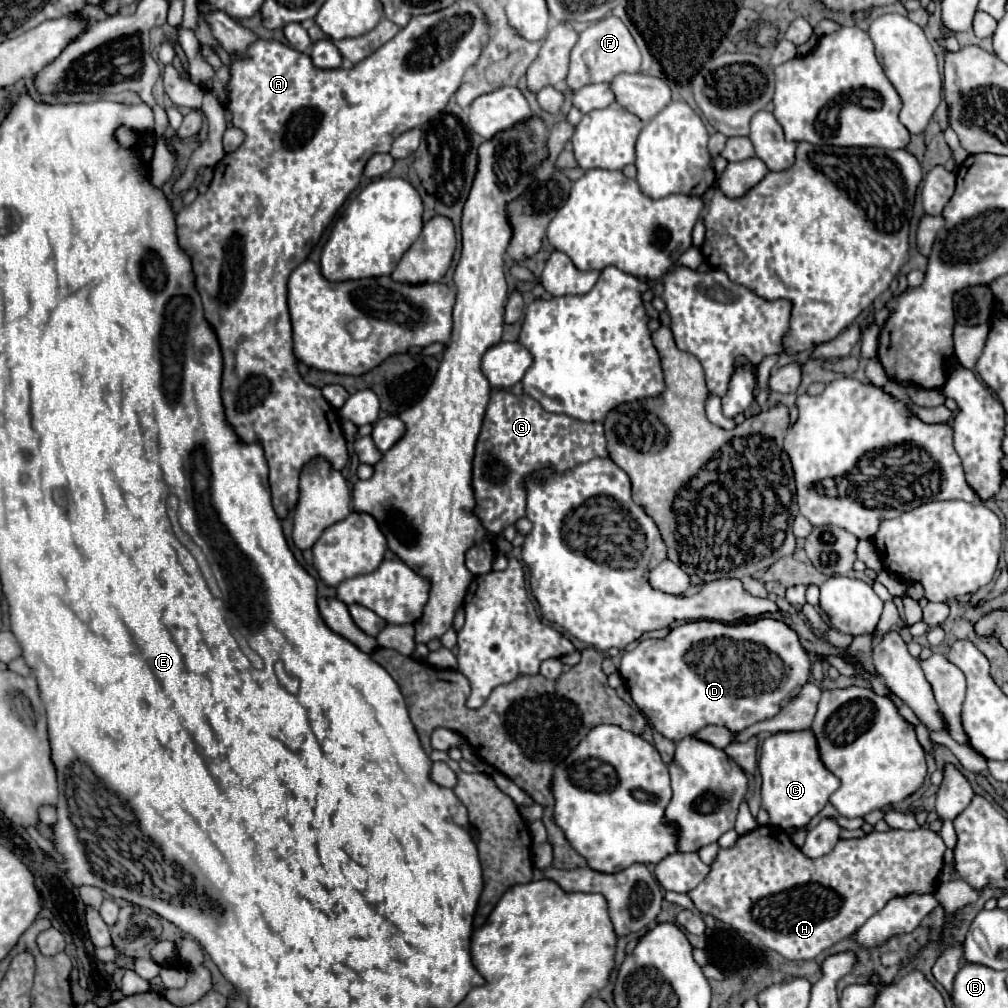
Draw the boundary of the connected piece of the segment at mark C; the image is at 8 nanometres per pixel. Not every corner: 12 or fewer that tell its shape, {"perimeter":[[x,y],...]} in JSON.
{"perimeter":[[813,730],[765,738],[771,826],[803,828],[839,788]]}

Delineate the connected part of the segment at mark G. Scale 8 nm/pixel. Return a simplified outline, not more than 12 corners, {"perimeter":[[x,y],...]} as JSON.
{"perimeter":[[493,390],[473,514],[501,534],[523,482],[609,456],[603,426]]}

